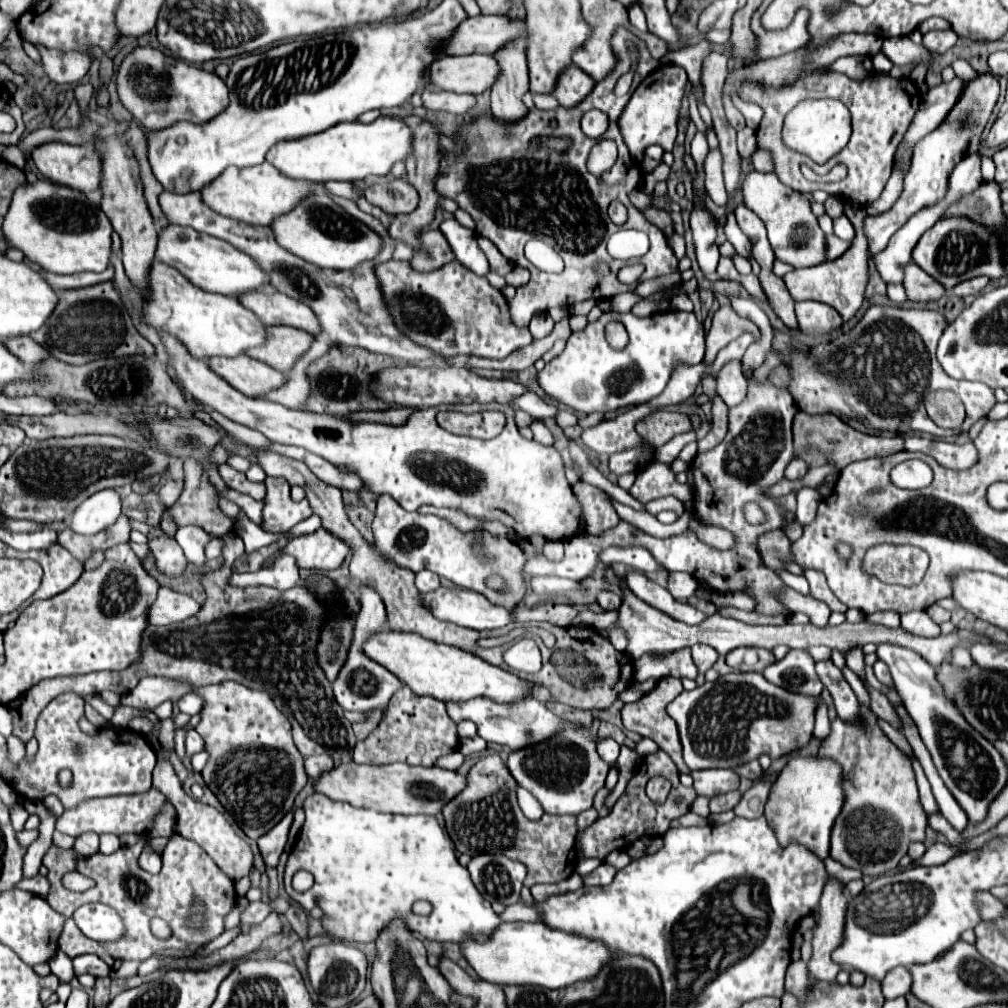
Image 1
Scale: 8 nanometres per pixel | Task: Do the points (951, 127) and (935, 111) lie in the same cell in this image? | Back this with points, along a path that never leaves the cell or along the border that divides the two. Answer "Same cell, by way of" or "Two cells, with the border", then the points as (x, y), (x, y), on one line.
Two cells, with the border (923, 138), (940, 126), (943, 119), (946, 119), (946, 116), (950, 113), (951, 107), (954, 107), (955, 101), (959, 96)

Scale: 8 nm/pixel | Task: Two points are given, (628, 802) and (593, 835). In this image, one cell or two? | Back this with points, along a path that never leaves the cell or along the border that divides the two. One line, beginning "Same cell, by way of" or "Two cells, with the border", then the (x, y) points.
Same cell, by way of (614, 820)

